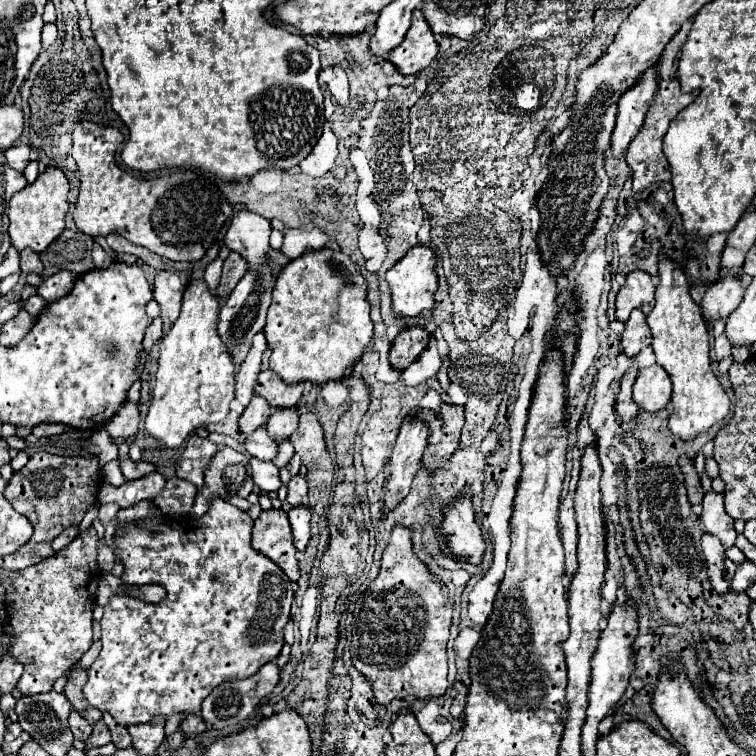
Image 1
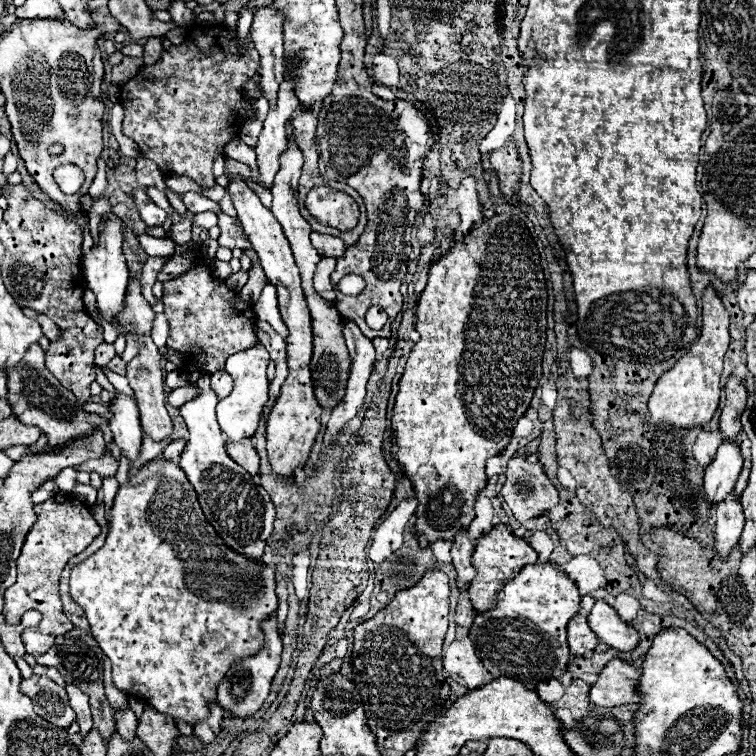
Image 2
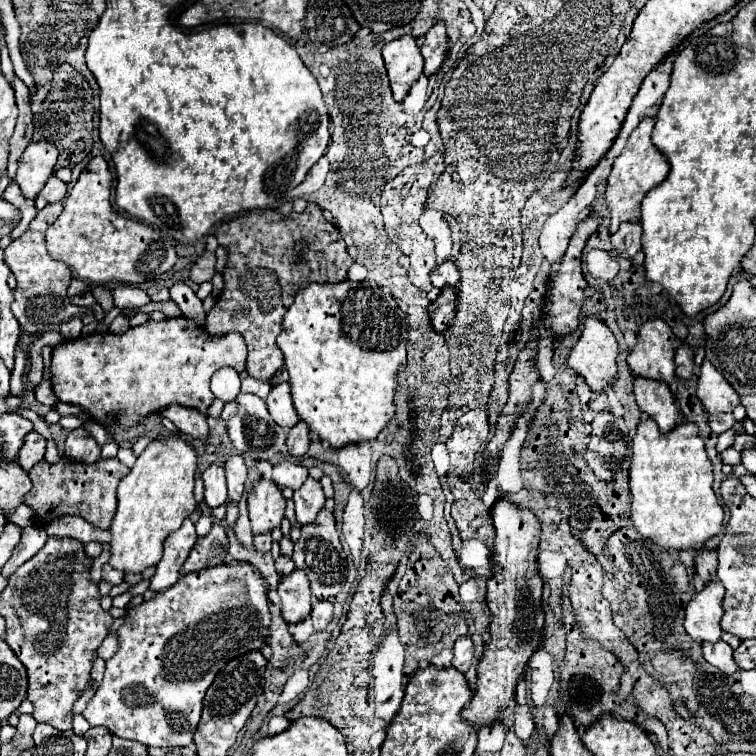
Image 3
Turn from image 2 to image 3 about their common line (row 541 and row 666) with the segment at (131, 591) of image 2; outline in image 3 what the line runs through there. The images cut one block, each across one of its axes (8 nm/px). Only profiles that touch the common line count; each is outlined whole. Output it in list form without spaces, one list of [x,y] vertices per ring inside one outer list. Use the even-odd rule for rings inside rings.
[[[248,562],[240,566],[224,564],[182,576],[168,592],[162,592],[136,608],[128,608],[124,618],[124,626],[118,628],[120,648],[114,658],[106,662],[104,680],[82,714],[90,726],[104,726],[114,736],[138,740],[148,746],[182,748],[192,744],[202,714],[204,694],[218,670],[230,658],[260,650],[266,644],[270,624],[268,586],[260,572]]]

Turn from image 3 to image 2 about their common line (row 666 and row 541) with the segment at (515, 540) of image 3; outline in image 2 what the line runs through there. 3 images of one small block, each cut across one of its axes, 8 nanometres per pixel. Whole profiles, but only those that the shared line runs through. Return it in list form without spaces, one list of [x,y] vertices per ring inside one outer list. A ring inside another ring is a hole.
[[[504,524],[494,526],[488,534],[484,534],[482,538],[478,538],[478,544],[476,544],[474,554],[472,554],[472,566],[476,568],[476,576],[474,576],[474,580],[468,586],[468,594],[470,594],[472,606],[478,612],[494,608],[496,606],[498,590],[508,580],[512,580],[512,576],[516,576],[524,566],[536,564],[536,558],[538,558],[538,554],[530,548],[528,542],[524,542],[518,536],[514,536]]]

